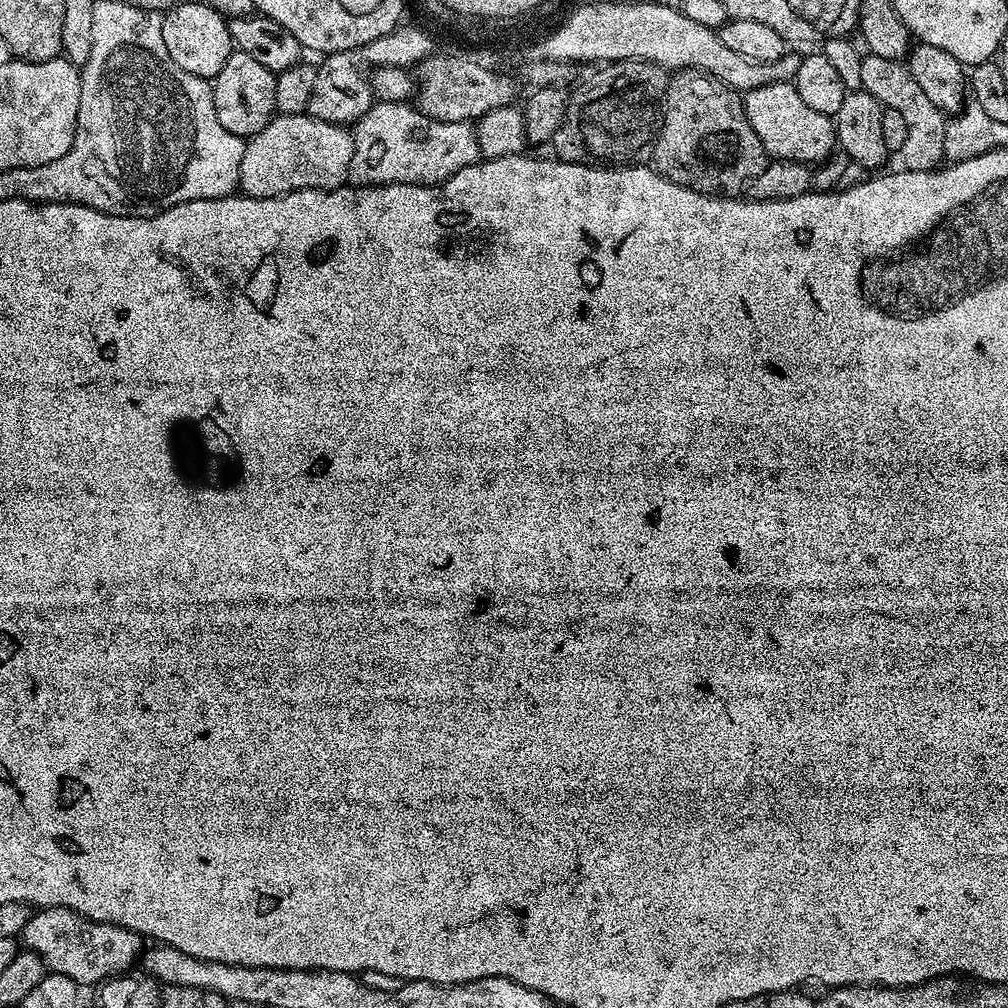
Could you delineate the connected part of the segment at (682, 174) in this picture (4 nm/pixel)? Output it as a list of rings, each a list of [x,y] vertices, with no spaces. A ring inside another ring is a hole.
[[[680,70],[668,81],[651,163],[655,171],[678,186],[686,186],[703,196],[736,198],[749,180],[762,174],[766,153],[758,134],[754,134],[754,126],[746,118],[743,99],[733,89],[713,80],[707,72]]]

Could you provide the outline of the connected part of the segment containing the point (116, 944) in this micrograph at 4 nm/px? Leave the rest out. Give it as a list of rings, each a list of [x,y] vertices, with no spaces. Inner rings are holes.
[[[41,908],[33,911],[32,917],[20,932],[19,939],[22,944],[24,940],[23,947],[27,951],[38,954],[38,958],[42,958],[48,972],[66,974],[66,978],[81,986],[87,984],[96,986],[113,976],[127,973],[131,969],[128,967],[131,964],[135,965],[142,955],[142,937],[139,932],[117,924],[99,924],[96,920],[87,920],[85,916],[69,908]]]

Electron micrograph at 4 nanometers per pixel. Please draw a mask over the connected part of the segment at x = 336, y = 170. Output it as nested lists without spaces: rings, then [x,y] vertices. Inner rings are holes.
[[[277,114],[257,136],[251,137],[245,143],[238,188],[243,195],[254,198],[274,198],[284,196],[287,192],[297,192],[307,188],[318,190],[342,188],[349,179],[353,158],[354,138],[345,125],[322,122],[307,114],[298,116]]]

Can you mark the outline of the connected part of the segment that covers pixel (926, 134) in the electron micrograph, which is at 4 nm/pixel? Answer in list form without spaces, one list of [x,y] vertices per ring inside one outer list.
[[[868,54],[862,59],[862,89],[870,93],[871,96],[876,97],[880,101],[884,108],[893,108],[898,110],[898,114],[902,114],[903,120],[906,121],[906,142],[902,142],[902,150],[898,153],[899,159],[904,159],[903,167],[909,172],[931,172],[941,167],[942,161],[944,160],[944,143],[946,142],[946,126],[948,120],[946,119],[945,113],[938,110],[938,106],[934,106],[934,102],[930,102],[930,98],[926,98],[925,92],[920,89],[918,82],[914,82],[914,78],[910,74],[907,63],[899,60],[891,60],[890,58],[878,58],[877,56]]]

